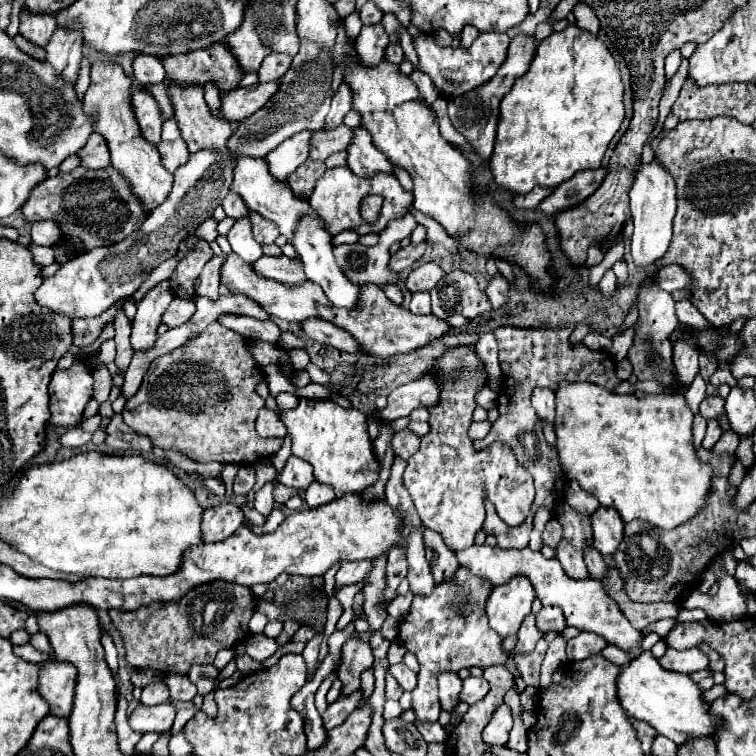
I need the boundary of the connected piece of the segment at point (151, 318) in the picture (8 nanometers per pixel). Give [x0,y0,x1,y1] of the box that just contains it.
[131,280,175,350]

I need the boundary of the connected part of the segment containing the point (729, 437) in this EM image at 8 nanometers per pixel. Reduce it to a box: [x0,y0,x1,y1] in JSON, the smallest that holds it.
[719,430,739,454]

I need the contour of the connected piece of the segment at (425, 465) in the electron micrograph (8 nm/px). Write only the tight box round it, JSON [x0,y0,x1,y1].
[403,346,535,552]

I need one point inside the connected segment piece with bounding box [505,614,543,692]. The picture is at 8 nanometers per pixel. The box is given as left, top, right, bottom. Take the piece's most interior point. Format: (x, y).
(528, 635)

